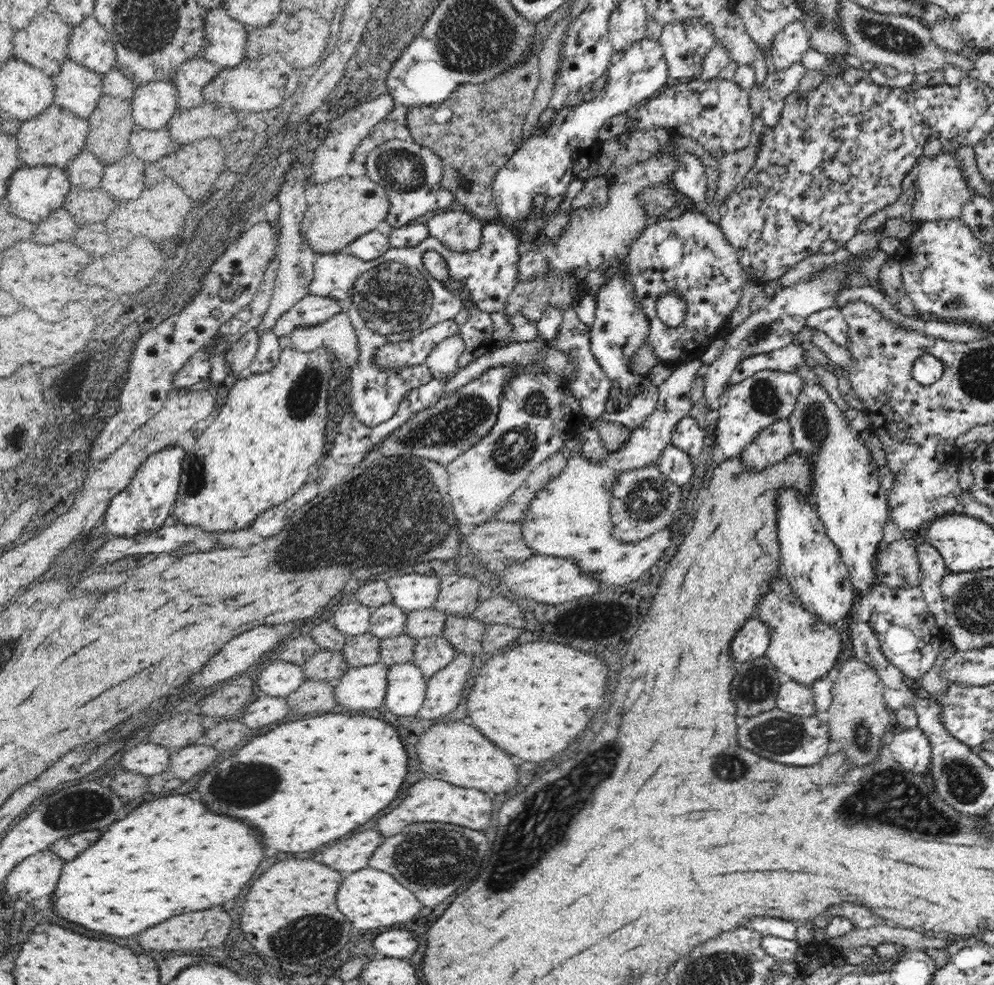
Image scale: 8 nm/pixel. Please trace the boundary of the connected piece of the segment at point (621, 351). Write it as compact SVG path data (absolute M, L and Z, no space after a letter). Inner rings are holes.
M614 273L613 277L600 289L600 292L594 295L597 299L597 307L594 322L588 326L590 350L600 367L604 370L604 373L612 381L612 392L610 392L610 396L605 404L605 411L600 421L614 422L632 430L637 428L646 420L647 416L650 416L656 410L659 395L658 388L650 381L648 375L634 375L629 370L630 359L632 359L636 350L644 345L644 340L648 336L648 317L636 307L632 283L629 282L628 278L622 279L620 273Z

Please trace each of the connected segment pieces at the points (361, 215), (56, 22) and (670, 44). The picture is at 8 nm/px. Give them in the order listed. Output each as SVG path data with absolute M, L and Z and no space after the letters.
M368 176L362 178L337 177L319 186L316 202L307 207L301 231L306 242L318 255L342 252L353 240L376 230L386 220L391 202L385 188Z
M42 12L26 30L16 32L14 54L19 60L56 76L69 58L68 43L72 26L54 12Z
M700 20L663 26L658 41L663 49L671 83L689 81L698 75L703 58L715 45L713 32Z

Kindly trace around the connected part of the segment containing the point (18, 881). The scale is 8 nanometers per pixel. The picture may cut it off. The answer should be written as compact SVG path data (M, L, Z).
M50 850L41 851L22 863L17 863L8 874L6 890L12 900L36 900L52 894L64 862Z

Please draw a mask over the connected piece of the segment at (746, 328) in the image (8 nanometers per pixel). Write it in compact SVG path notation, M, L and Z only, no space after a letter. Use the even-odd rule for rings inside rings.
M857 254L842 264L834 265L818 272L806 281L783 287L777 295L770 298L770 302L758 312L744 320L734 331L727 332L727 343L723 348L724 354L717 356L717 359L709 365L708 373L704 377L704 398L708 410L718 408L720 396L724 393L726 384L729 382L734 370L739 366L739 361L752 357L753 355L772 352L783 346L792 343L795 336L808 326L807 318L819 310L835 306L837 292L849 286L845 278L850 273L859 273L866 255Z

